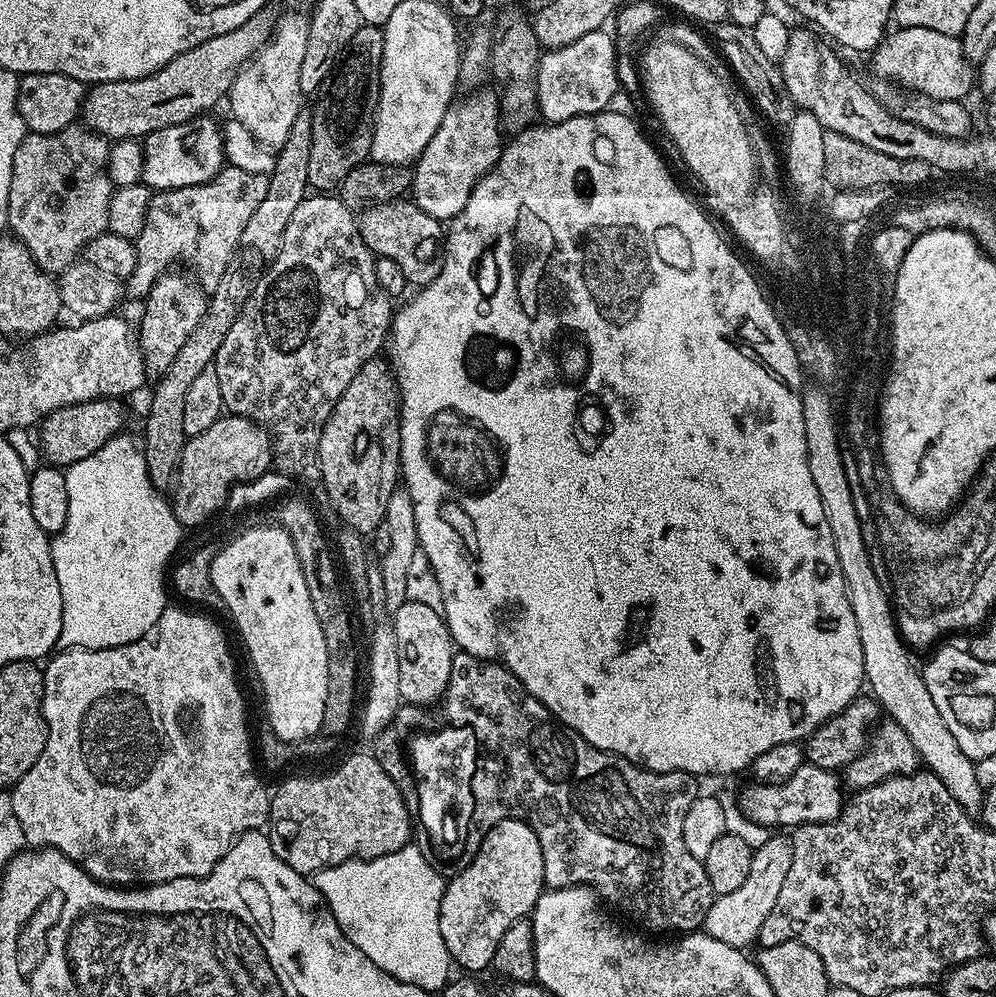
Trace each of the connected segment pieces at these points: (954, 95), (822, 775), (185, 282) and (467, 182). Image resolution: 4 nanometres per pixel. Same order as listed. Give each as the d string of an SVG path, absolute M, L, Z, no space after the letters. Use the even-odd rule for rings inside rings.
M896 28L885 35L870 59L873 70L885 76L888 82L895 82L907 91L921 92L930 98L963 101L964 95L974 88L974 68L964 57L959 39L938 30Z
M807 762L781 784L751 783L738 792L739 799L752 820L769 830L795 830L802 824L836 820L846 803L841 777L831 768L819 768Z
M169 270L159 276L154 286L148 291L143 301L144 313L140 316L140 328L138 324L138 339L140 341L140 353L144 359L144 370L149 377L159 378L166 374L170 362L182 350L186 338L194 334L194 326L202 322L202 318L208 309L208 296L203 288L196 283L191 275Z
M476 90L465 100L457 99L446 110L434 138L422 150L420 157L414 161L414 171L412 173L412 187L410 189L411 199L426 214L433 216L435 220L450 222L466 206L474 186L482 179L491 168L496 167L500 160L502 151L502 125L500 122L500 97L495 91L484 92Z

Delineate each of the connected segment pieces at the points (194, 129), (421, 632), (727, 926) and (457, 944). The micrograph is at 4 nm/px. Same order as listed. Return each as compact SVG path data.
M205 114L195 120L187 120L178 126L166 126L166 130L151 132L143 137L144 145L144 173L143 183L153 190L167 190L169 188L185 188L198 186L210 182L217 176L221 168L225 167L224 138L219 123L212 121L211 115Z
M409 599L398 606L390 617L397 635L401 701L408 706L435 705L450 682L454 645L448 623L441 613L430 610L430 606Z
M784 834L769 835L762 847L755 849L750 862L750 875L738 890L730 894L716 896L702 925L703 931L710 938L718 938L718 942L726 942L726 946L747 949L747 944L756 944L762 922L774 910L774 902L778 902L778 894L782 891L782 882L786 882L786 873L792 861L792 845L789 837Z
M503 820L487 829L480 847L471 853L466 870L451 877L444 886L440 929L442 942L446 942L446 950L452 955L453 965L457 969L465 968L468 974L480 974L476 972L483 968L491 969L494 950L498 950L502 934L506 934L514 922L531 917L538 898L545 890L542 846L532 827L525 820Z

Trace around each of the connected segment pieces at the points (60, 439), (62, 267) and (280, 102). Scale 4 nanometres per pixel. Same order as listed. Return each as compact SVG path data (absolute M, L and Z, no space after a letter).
M112 398L87 400L81 404L62 406L45 416L38 425L38 447L43 459L49 465L67 470L74 462L82 462L82 458L90 458L94 450L102 450L106 442L121 435L124 424L124 412L117 401Z
M87 126L63 128L54 134L34 132L14 150L14 166L8 195L8 228L11 235L30 250L34 262L49 274L59 274L77 263L84 247L98 234L108 231L108 215L114 185L108 176L110 144Z
M288 12L279 17L272 36L259 48L243 70L234 78L226 104L232 107L231 119L242 122L246 130L269 150L277 150L286 142L294 120L302 110L300 75L302 58L306 58L309 17L300 12Z

